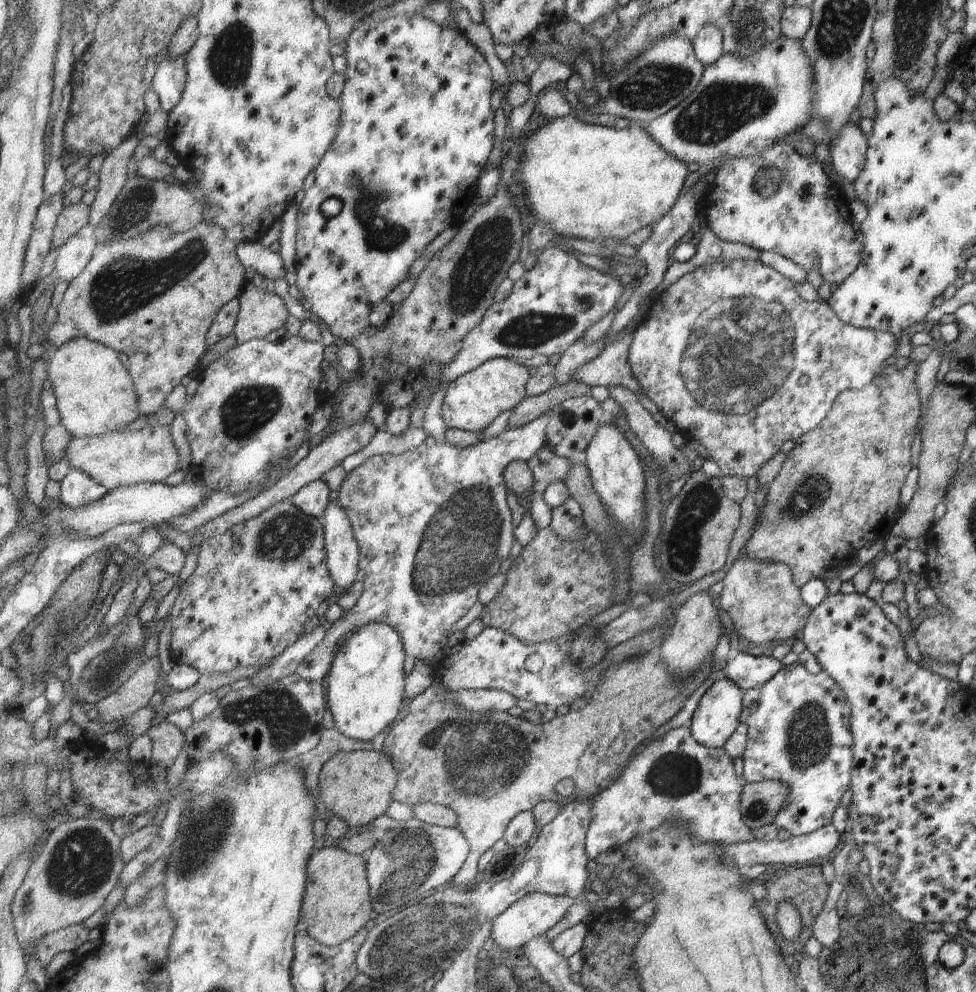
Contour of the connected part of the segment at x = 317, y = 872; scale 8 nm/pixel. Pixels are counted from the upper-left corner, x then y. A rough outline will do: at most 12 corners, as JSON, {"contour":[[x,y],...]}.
{"contour":[[311,856],[300,921],[325,946],[375,917],[364,856]]}

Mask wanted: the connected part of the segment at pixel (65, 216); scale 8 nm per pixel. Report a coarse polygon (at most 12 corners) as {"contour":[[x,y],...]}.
{"contour":[[84,203],[65,207],[59,215],[51,250],[57,251],[90,223]]}

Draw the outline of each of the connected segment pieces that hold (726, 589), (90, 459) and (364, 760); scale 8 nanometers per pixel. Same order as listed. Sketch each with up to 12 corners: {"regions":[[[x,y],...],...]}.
{"regions":[[[739,552],[719,608],[739,639],[783,642],[810,608],[783,564]],[[171,426],[72,437],[69,470],[109,490],[182,471]],[[337,751],[320,800],[351,826],[387,814],[398,769],[381,751]]]}

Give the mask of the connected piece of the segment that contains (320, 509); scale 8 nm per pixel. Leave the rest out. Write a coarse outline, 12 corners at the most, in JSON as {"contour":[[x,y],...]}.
{"contour":[[323,479],[305,486],[292,501],[305,514],[322,519],[331,490]]}

